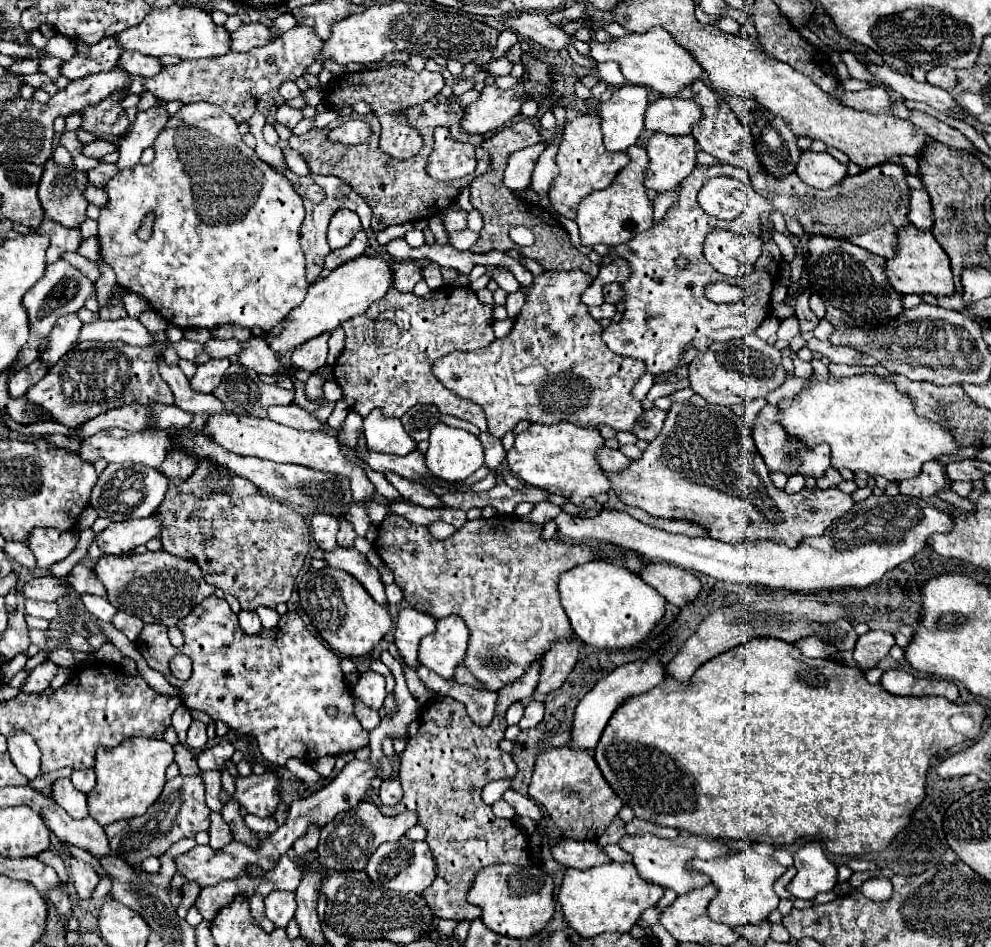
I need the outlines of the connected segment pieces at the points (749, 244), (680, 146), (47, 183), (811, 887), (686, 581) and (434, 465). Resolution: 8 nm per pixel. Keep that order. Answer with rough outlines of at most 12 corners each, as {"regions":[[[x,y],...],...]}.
{"regions":[[[713,228],[705,258],[725,276],[753,270],[759,234]],[[655,132],[645,186],[673,190],[697,160],[693,136]],[[47,162],[39,198],[47,218],[81,226],[87,172]],[[819,842],[795,852],[787,890],[811,900],[837,884],[837,868]],[[643,564],[639,576],[675,606],[701,582],[671,564]],[[439,422],[425,458],[435,476],[467,480],[483,466],[477,436]]]}

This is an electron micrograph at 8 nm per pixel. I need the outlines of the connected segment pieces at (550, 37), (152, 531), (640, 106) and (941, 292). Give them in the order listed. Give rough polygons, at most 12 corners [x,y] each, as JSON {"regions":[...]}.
{"regions":[[[519,14],[507,26],[547,50],[567,48],[573,36],[545,14]],[[159,514],[111,522],[97,536],[107,556],[123,556],[163,530]],[[625,84],[601,104],[607,150],[645,130],[647,88]],[[901,230],[885,274],[901,294],[951,296],[949,256],[931,232]]]}

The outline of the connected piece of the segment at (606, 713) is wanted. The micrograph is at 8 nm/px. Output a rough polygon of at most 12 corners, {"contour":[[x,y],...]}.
{"contour":[[657,658],[629,662],[579,702],[571,742],[593,750],[629,696],[661,684]]}

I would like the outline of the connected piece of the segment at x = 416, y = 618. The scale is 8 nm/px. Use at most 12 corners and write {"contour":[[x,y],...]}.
{"contour":[[417,608],[399,610],[395,642],[415,668],[423,636],[435,618]]}

